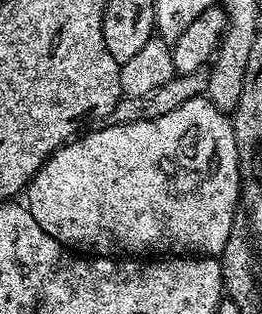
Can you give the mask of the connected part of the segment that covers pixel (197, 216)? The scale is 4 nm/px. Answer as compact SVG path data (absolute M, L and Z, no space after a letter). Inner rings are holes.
M203 96L188 100L188 104L180 104L180 108L176 108L176 112L168 112L168 116L156 116L156 120L116 122L99 126L102 126L99 130L94 130L91 134L83 133L60 147L30 179L30 184L24 191L24 205L32 212L36 224L40 224L40 228L44 228L44 232L48 232L48 236L55 238L61 246L83 256L122 258L123 256L221 255L224 244L228 244L228 232L232 232L232 216L236 212L238 195L242 192L244 181L244 171L238 161L233 121L223 111L217 110L209 98Z

